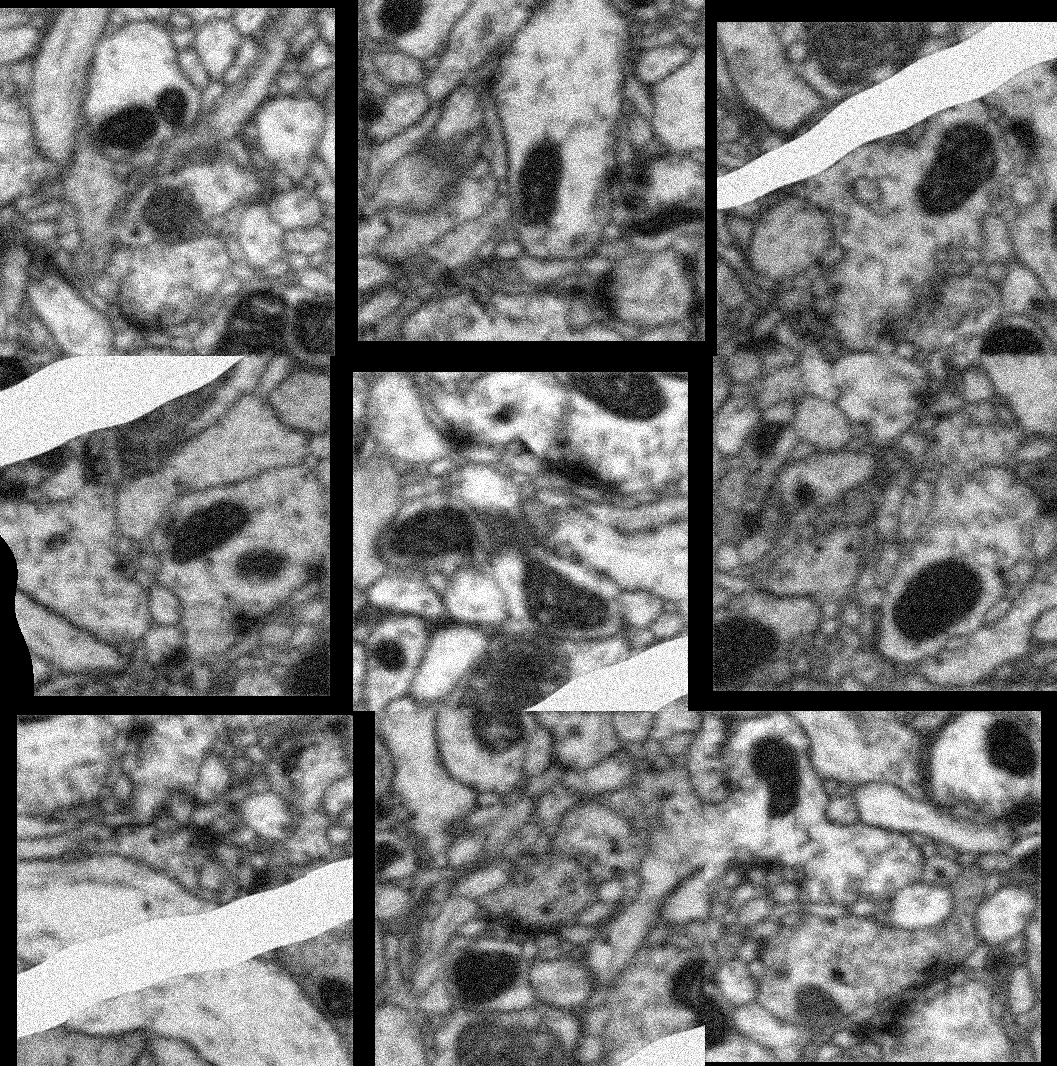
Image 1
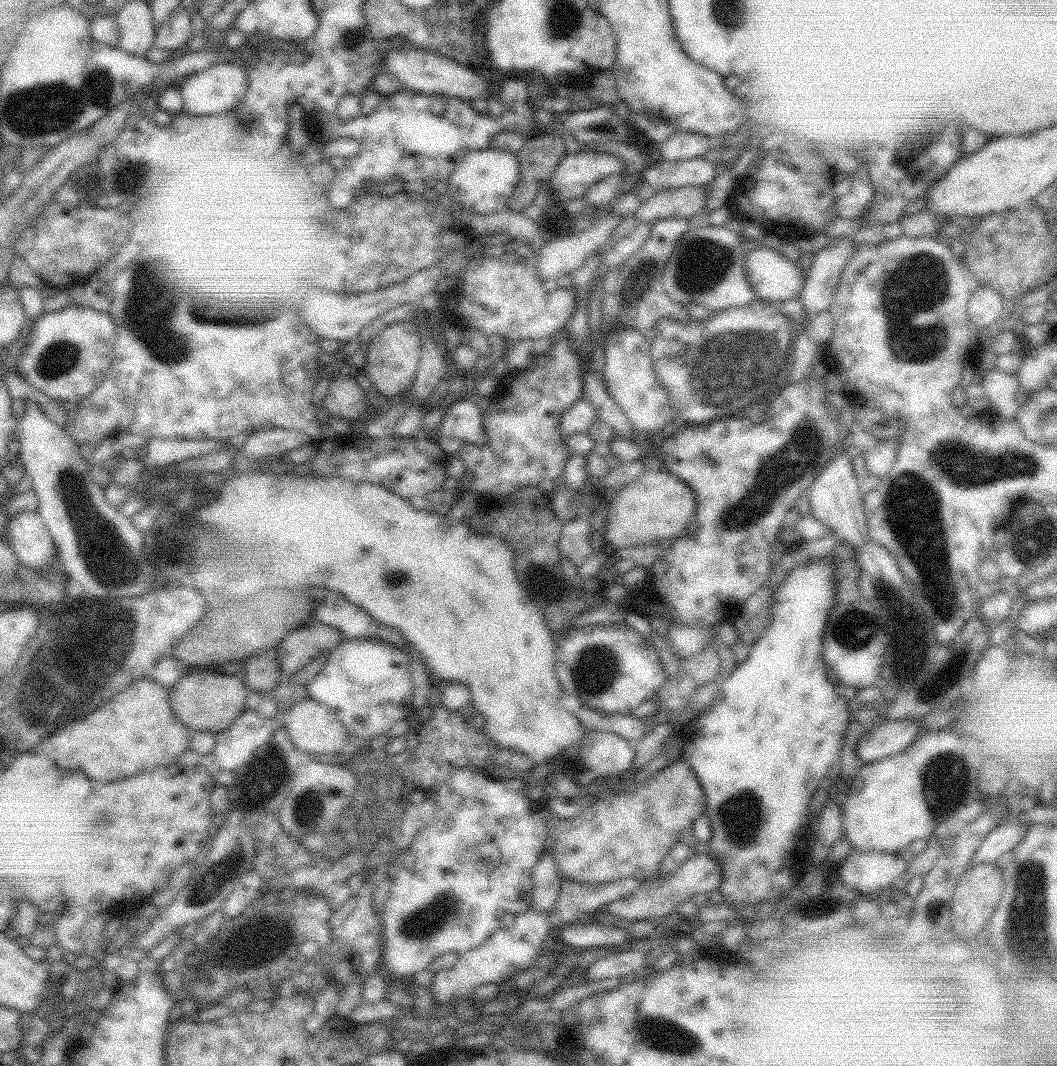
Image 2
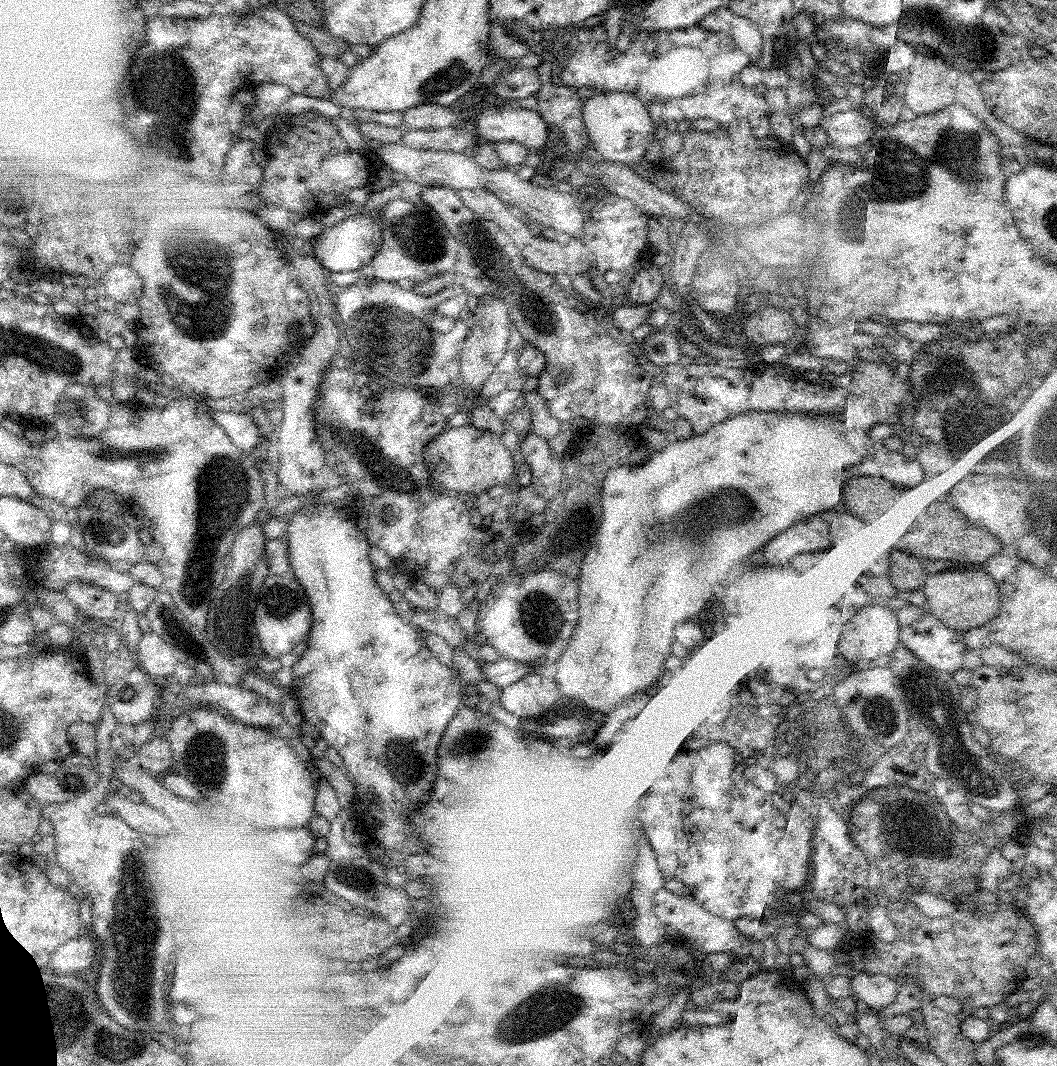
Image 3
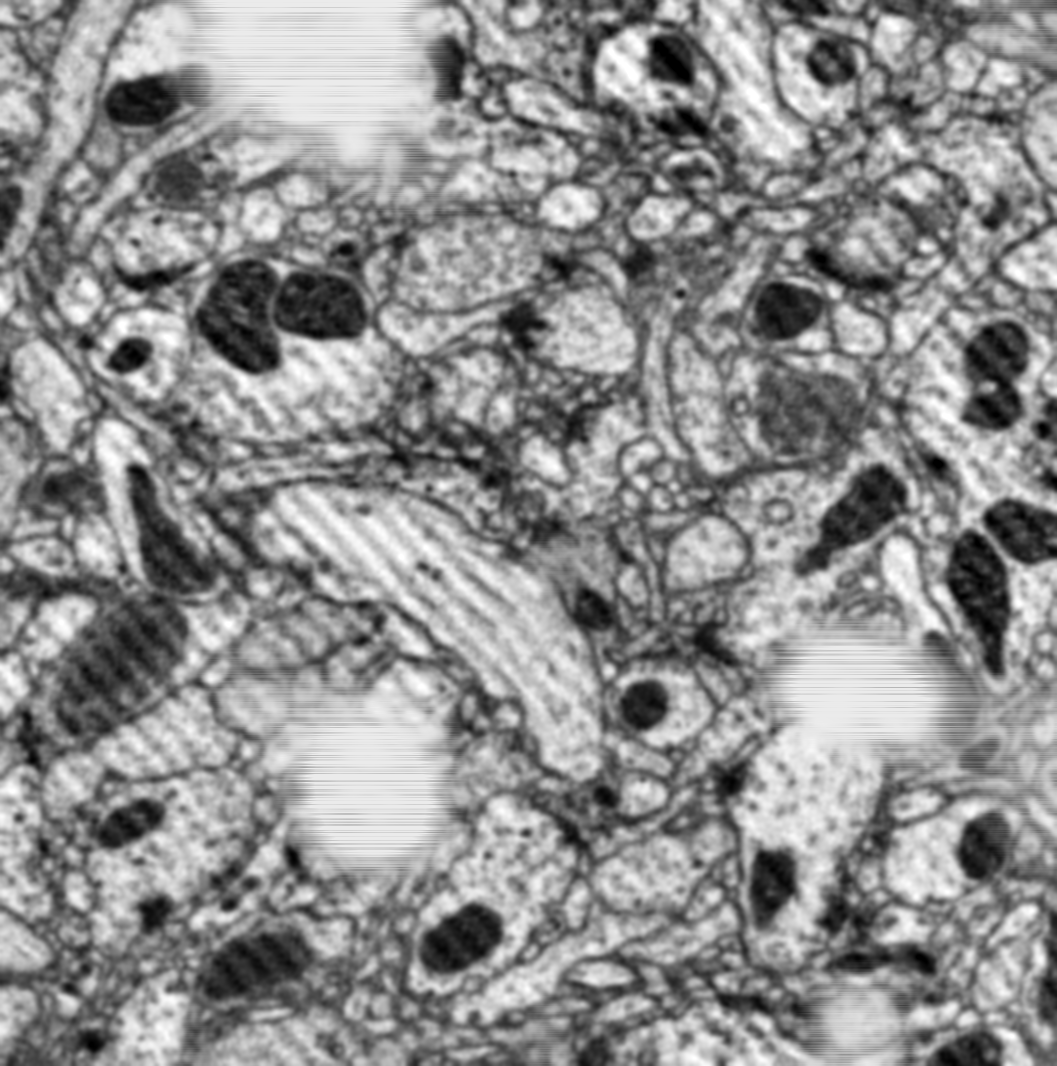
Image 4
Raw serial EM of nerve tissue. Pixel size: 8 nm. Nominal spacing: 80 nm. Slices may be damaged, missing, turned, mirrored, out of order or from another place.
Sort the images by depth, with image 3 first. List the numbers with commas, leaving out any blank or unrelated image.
3, 2, 4, 1

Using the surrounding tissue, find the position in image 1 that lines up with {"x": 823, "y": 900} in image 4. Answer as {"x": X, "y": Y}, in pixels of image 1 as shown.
{"x": 596, "y": 170}

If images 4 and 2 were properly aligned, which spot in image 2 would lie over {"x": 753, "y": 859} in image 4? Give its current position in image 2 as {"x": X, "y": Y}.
{"x": 716, "y": 812}

